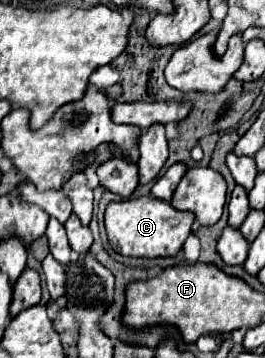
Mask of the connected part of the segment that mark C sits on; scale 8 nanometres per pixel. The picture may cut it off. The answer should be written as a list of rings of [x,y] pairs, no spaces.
[[[153,195],[111,201],[105,211],[105,229],[109,243],[115,251],[129,257],[171,257],[183,249],[185,239],[191,233],[195,215],[191,211],[177,211],[169,201]]]

